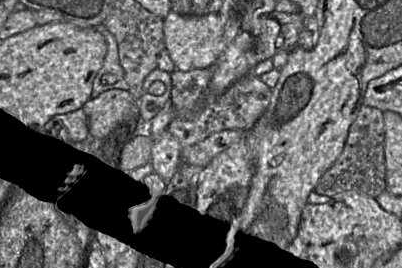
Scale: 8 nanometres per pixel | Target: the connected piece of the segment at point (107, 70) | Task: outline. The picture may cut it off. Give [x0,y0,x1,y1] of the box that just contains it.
[90,24,129,99]

